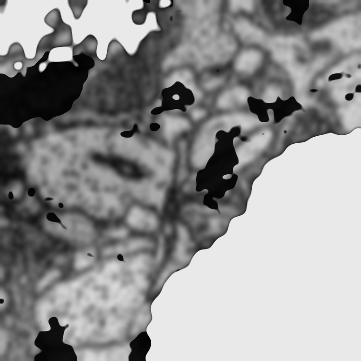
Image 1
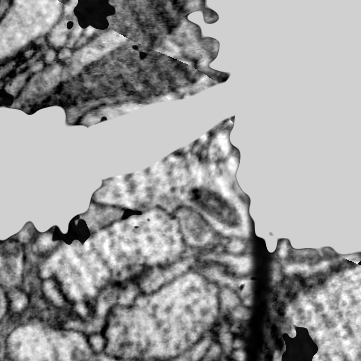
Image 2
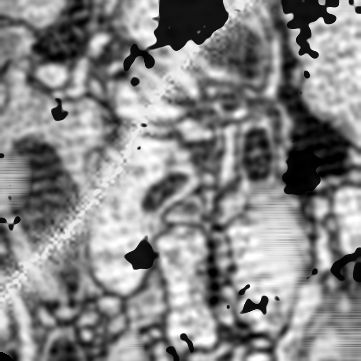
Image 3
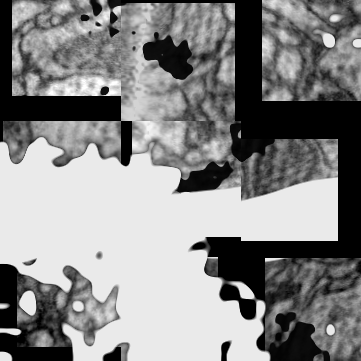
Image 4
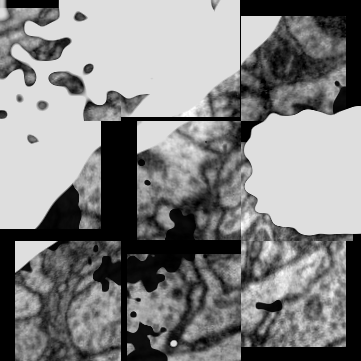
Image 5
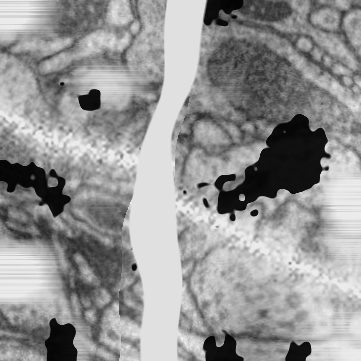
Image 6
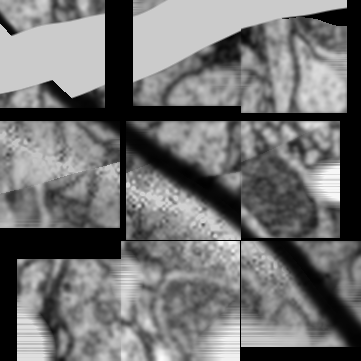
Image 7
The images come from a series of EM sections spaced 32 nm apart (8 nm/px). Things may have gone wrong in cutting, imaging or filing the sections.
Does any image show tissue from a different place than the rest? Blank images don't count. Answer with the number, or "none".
none

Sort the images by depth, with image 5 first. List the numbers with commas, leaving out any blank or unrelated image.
5, 1, 7, 4, 6, 3, 2

